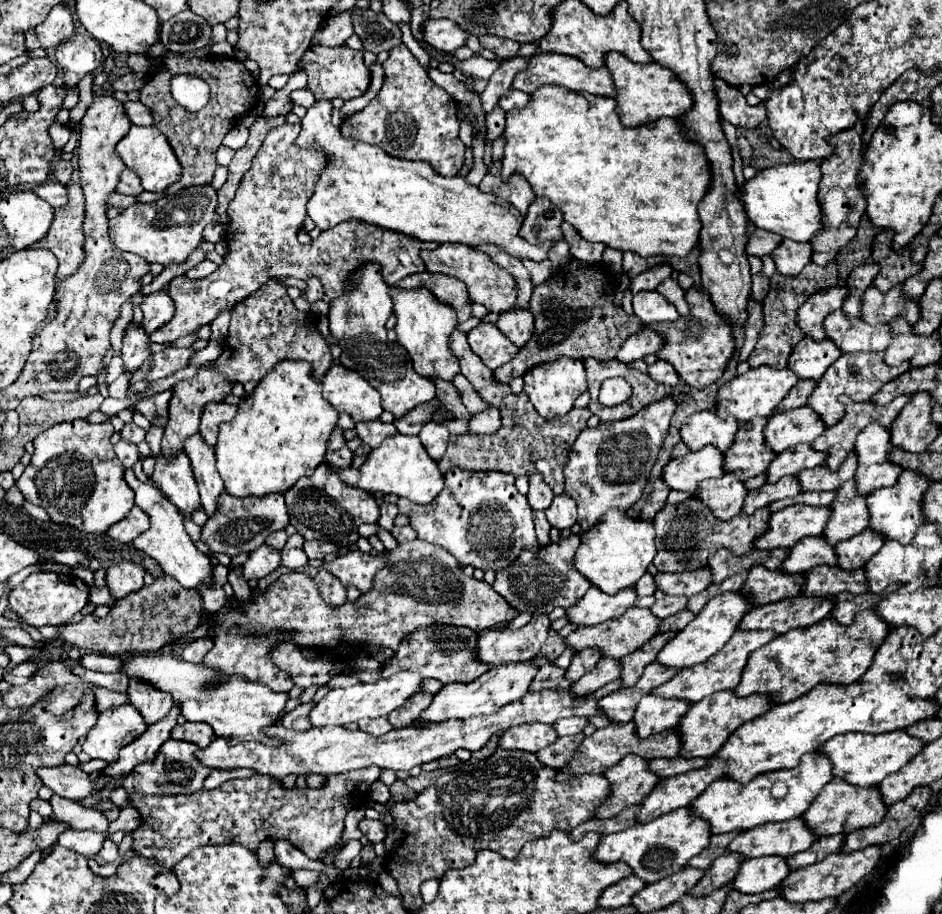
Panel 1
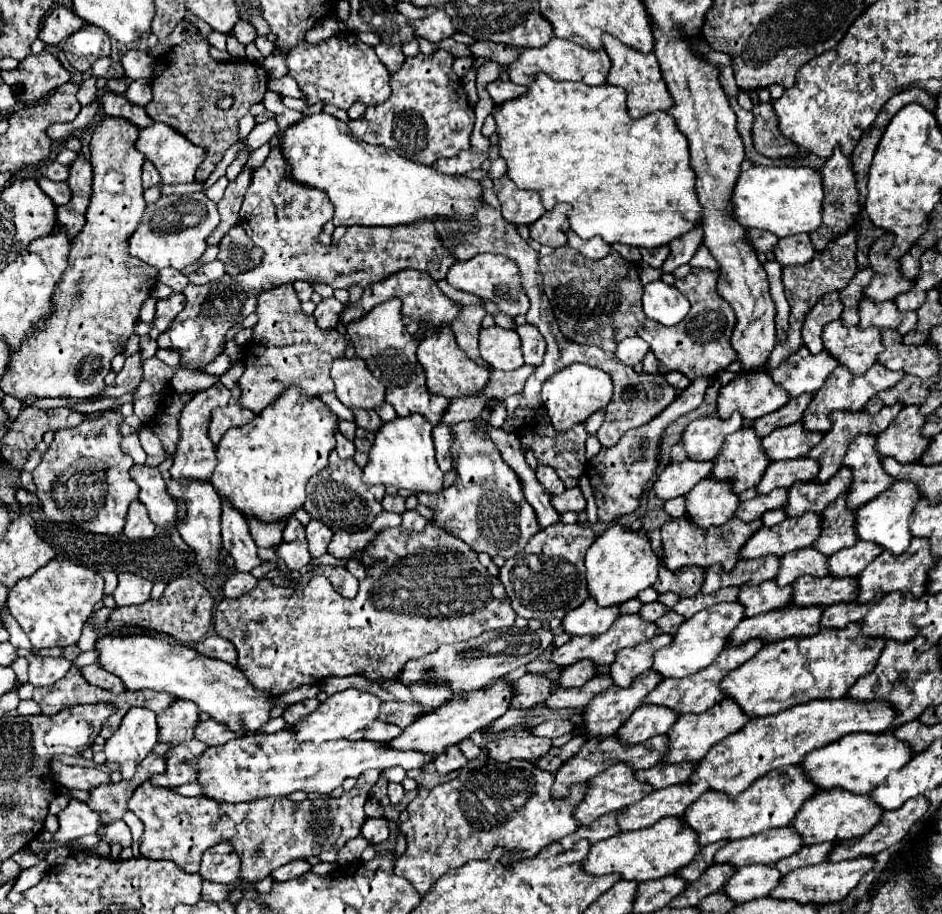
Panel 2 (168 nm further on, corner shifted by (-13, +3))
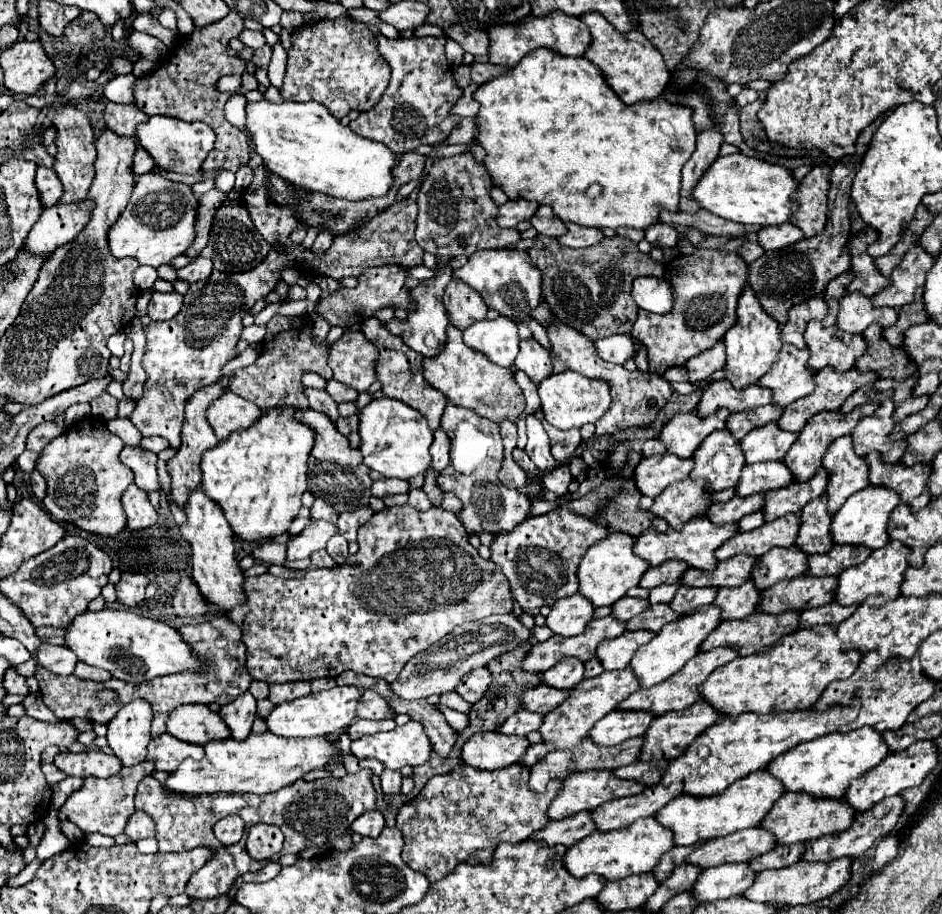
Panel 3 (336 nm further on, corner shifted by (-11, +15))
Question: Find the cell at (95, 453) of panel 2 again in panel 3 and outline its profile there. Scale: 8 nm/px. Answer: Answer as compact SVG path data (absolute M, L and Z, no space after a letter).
M83 419L71 425L63 435L51 439L51 443L39 453L37 471L47 481L47 495L43 499L45 509L57 521L69 521L79 529L115 537L125 527L125 511L121 495L127 485L133 483L133 473L119 461L123 441L107 431L101 419Z

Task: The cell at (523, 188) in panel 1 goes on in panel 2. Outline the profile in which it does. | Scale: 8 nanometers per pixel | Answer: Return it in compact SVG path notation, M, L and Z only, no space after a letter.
M517 189L513 193L513 197L515 197L517 207L515 207L513 213L503 213L503 217L507 221L511 221L515 225L531 225L531 223L535 223L545 213L545 209L543 209L541 199L539 199L537 193Z

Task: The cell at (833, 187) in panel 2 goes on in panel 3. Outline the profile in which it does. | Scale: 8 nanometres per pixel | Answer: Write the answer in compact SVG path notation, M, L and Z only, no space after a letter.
M817 165L801 181L801 191L795 195L799 201L799 213L791 217L791 223L797 225L805 237L817 235L827 223L827 191L831 189L831 165Z

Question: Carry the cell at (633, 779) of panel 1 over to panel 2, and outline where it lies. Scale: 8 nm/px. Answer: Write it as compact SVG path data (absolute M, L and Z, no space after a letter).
M623 763L611 765L587 785L589 789L583 801L573 811L577 825L591 825L597 817L611 811L621 811L653 791L651 785L639 783L635 779L635 771Z

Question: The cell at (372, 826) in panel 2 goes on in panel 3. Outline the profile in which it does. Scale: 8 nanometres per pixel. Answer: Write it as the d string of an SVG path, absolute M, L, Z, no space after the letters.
M373 809L373 811L365 811L363 815L359 815L353 823L351 829L363 837L377 837L381 833L381 829L385 827L385 819L381 815L381 811Z

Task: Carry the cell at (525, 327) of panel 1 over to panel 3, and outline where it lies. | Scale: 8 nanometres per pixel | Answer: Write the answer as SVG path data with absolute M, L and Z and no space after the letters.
M523 339L521 341L521 351L515 359L515 365L525 371L533 383L541 383L547 375L551 375L551 357L549 351L535 339Z

